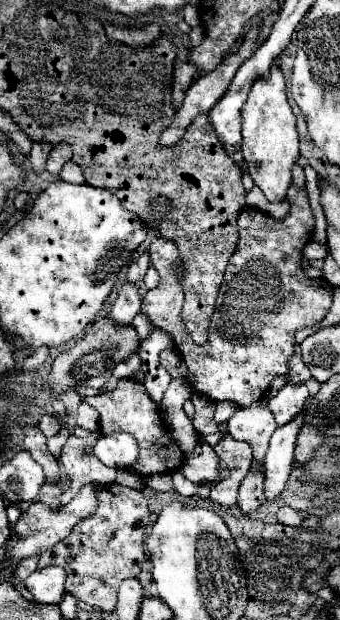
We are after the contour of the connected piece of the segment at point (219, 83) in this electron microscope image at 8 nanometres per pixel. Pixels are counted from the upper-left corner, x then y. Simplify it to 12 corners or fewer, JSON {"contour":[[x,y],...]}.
{"contour":[[254,25],[238,51],[196,79],[158,145],[176,145],[186,127],[228,89],[256,49]]}

